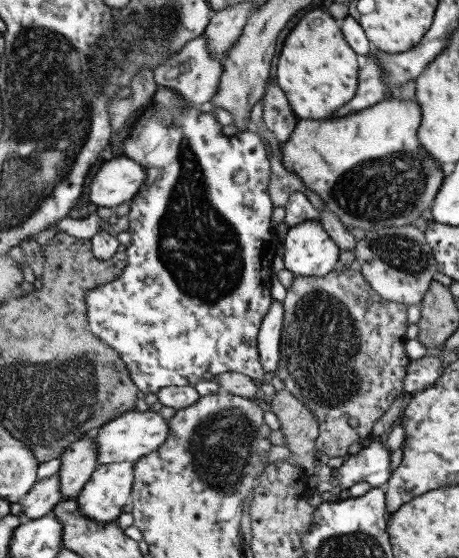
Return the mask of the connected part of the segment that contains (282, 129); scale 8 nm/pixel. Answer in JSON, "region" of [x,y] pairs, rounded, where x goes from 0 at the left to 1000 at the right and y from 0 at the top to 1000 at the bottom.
{"region":[[[582,149],[573,185],[573,219],[595,237],[608,256],[625,256],[634,238],[643,235],[647,210],[638,206],[621,167],[603,149]]]}

